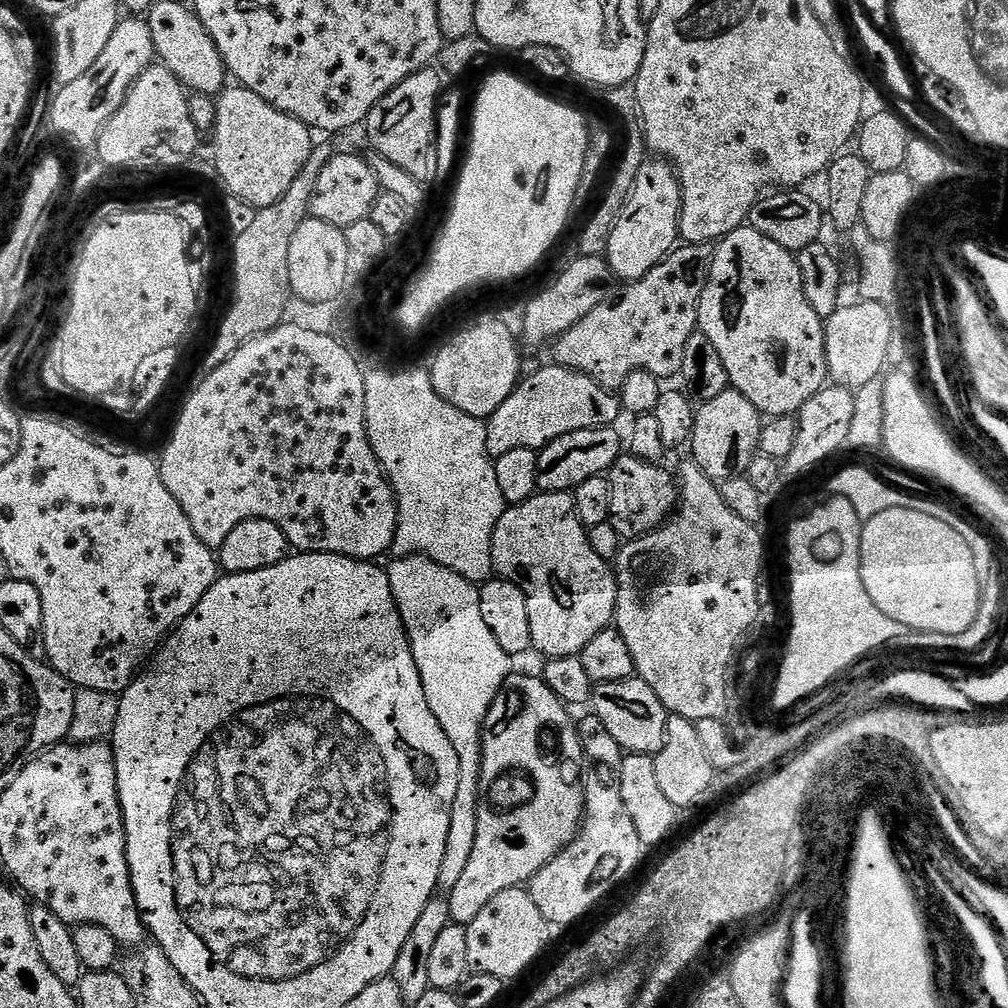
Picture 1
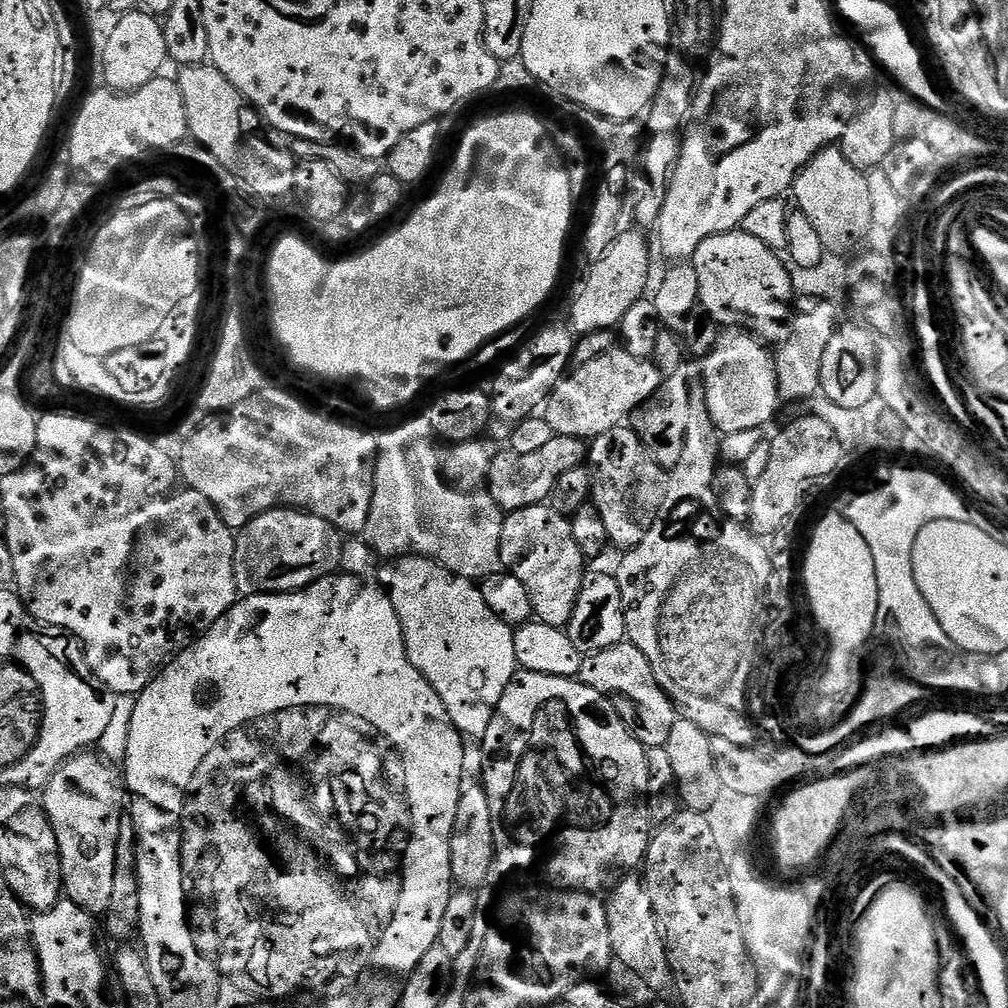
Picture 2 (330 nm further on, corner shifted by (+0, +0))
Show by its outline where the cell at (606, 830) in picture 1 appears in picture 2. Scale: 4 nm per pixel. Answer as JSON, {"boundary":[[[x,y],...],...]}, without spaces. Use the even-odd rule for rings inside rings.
{"boundary":[[[628,874],[611,889],[612,897],[607,897],[606,907],[610,922],[610,942],[612,955],[617,961],[625,963],[639,977],[644,978],[647,986],[656,994],[672,992],[674,973],[668,961],[668,951],[660,928],[656,924],[656,915],[650,906],[650,894],[643,879]]]}

